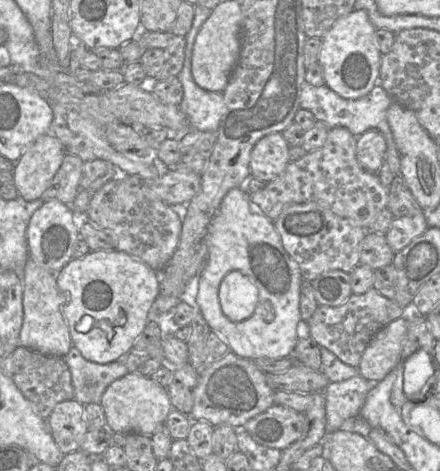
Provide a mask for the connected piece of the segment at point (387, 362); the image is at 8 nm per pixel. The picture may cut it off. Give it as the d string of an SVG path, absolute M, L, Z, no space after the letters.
M405 316L380 329L364 350L358 373L367 380L383 380L401 362L407 331L408 319Z

